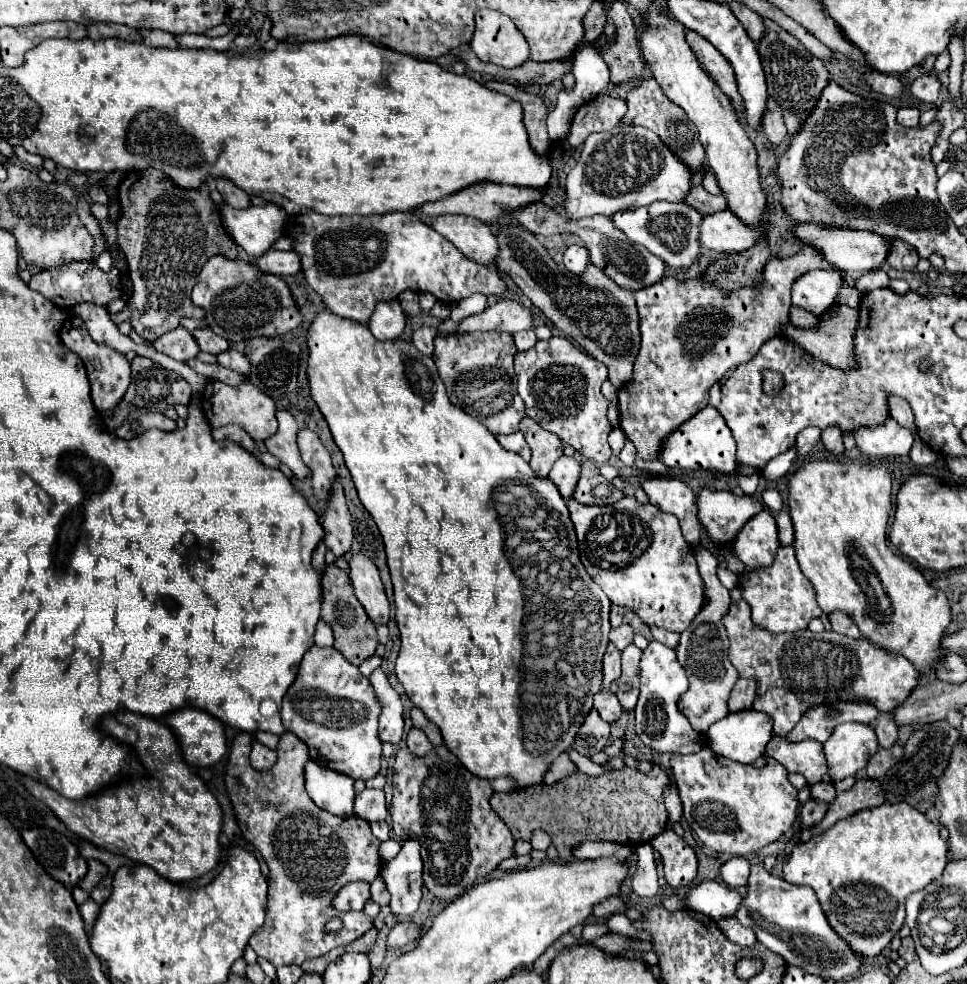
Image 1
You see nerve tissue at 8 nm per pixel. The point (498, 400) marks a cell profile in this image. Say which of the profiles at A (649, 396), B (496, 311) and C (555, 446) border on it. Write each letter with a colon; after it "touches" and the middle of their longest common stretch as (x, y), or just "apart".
A: apart
B: touches (484, 331)
C: touches (519, 422)

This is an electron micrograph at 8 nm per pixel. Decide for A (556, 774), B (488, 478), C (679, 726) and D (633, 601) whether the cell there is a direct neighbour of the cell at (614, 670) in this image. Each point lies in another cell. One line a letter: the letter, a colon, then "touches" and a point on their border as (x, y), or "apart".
A: apart
B: touches (601, 664)
C: apart
D: apart

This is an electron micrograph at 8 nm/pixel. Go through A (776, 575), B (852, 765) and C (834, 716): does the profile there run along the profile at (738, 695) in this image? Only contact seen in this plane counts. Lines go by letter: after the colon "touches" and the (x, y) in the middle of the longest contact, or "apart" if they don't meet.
A: apart
B: apart
C: apart

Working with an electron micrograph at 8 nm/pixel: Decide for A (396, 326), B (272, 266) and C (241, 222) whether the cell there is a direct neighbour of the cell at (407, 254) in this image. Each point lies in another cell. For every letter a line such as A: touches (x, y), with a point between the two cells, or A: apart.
A: touches (376, 306)
B: touches (300, 259)
C: touches (285, 224)

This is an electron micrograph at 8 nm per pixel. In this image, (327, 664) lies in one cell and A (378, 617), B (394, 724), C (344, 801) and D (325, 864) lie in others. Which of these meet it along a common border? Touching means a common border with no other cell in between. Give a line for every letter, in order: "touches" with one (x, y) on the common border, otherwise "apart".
A: apart
B: touches (380, 708)
C: touches (332, 769)
D: touches (302, 741)

